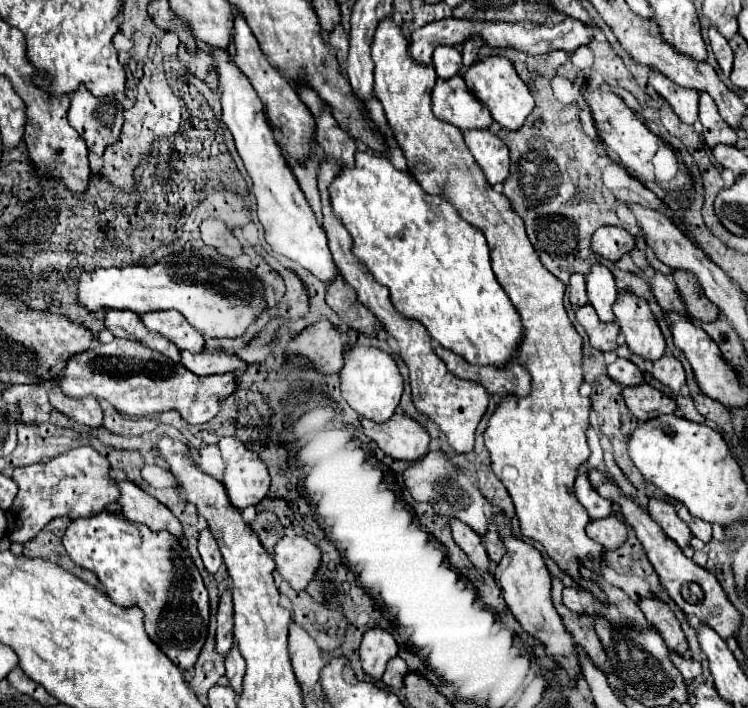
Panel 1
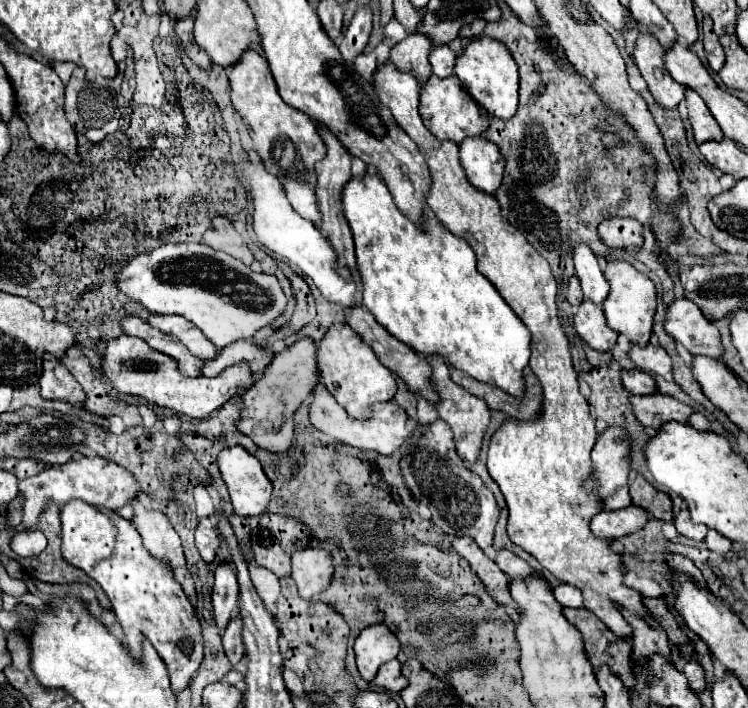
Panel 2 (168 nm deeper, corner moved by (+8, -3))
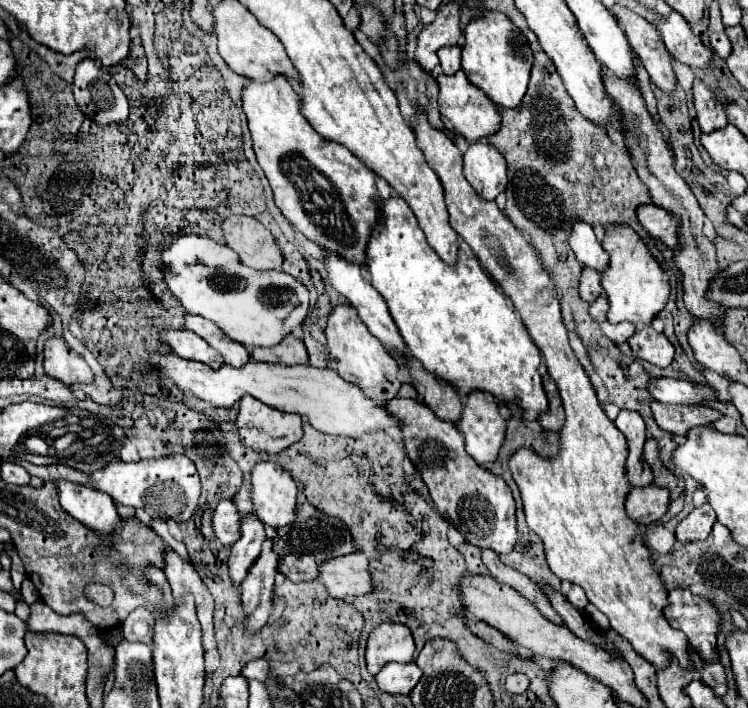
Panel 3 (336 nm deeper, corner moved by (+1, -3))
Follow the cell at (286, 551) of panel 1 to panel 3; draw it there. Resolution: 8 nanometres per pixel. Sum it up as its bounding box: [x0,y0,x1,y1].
[319,553,375,599]

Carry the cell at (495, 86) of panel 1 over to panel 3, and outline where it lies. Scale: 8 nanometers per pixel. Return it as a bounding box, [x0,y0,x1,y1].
[461,11,533,107]

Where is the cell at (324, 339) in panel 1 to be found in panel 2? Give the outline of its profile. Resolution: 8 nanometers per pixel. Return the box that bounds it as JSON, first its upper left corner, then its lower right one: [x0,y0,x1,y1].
[238,337,320,453]

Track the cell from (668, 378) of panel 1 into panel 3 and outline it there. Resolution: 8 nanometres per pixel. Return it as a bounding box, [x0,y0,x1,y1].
[629,327,673,367]

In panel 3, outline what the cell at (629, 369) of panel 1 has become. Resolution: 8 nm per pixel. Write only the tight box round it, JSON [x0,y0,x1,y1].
[647,377,719,405]

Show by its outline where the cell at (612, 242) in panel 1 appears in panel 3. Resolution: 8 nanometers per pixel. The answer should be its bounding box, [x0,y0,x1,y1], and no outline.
[637,203,679,249]

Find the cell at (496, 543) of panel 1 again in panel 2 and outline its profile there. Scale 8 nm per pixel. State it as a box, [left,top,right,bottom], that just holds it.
[494,549,536,579]

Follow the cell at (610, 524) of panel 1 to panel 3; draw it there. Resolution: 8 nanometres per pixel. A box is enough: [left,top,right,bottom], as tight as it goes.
[627,483,669,525]

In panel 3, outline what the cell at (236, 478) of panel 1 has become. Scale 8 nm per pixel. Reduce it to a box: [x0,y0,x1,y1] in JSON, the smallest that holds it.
[253,463,297,527]

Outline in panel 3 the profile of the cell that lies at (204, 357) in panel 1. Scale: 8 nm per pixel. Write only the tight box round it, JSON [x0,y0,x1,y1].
[253,335,307,365]

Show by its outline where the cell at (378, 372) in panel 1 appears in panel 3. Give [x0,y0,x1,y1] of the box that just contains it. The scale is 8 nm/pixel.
[325,305,401,403]

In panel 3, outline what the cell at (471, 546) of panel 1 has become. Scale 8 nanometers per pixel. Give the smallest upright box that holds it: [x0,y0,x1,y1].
[481,549,565,625]

